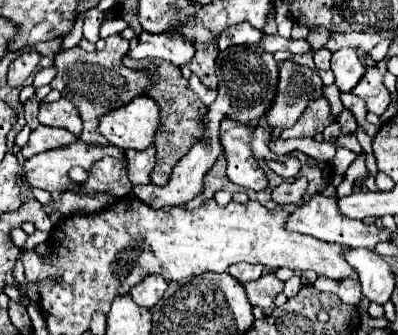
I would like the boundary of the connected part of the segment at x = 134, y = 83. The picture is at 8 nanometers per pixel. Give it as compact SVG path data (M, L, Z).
M112 34L112 36L106 38L106 48L104 50L96 50L96 52L88 54L88 52L80 50L78 46L74 46L70 50L64 50L64 52L56 54L54 66L56 66L58 74L50 82L50 86L56 88L58 92L62 92L64 98L74 102L76 108L80 108L80 116L82 116L82 122L84 122L84 130L82 130L80 138L84 142L108 144L108 140L98 130L100 118L104 114L108 114L112 110L118 110L124 104L132 102L136 96L142 96L142 92L150 84L154 84L154 80L158 78L156 68L148 68L148 70L126 68L122 64L122 56L126 52L128 52L128 40L122 38L122 34Z

